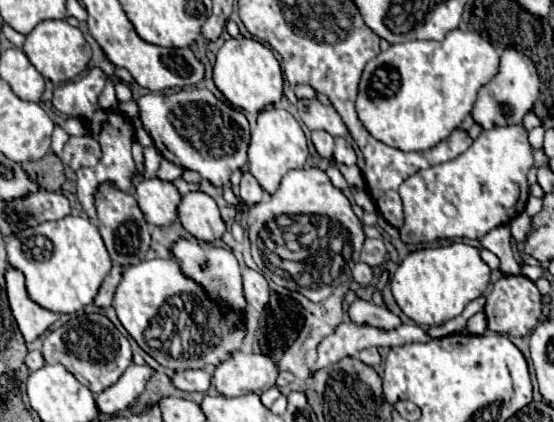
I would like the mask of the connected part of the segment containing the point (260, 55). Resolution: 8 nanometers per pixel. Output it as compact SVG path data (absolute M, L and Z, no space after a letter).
M229 38L217 52L213 82L223 96L245 112L261 112L267 104L277 104L283 96L283 72L271 48L253 38Z

